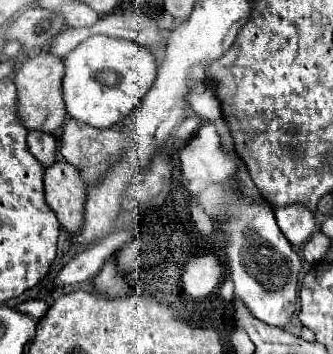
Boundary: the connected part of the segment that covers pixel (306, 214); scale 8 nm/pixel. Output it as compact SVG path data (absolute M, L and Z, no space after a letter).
M285 206L275 210L277 224L285 238L293 246L301 246L309 240L309 236L317 230L317 220L313 212L309 212L305 206Z

